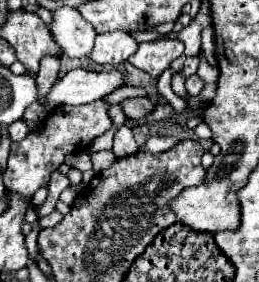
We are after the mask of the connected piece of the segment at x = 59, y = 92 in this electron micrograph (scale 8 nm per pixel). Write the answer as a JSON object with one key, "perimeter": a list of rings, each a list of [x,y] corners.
{"perimeter":[[[75,69],[55,81],[49,93],[49,105],[55,107],[55,105],[93,103],[125,85],[127,85],[127,79],[125,79],[125,73],[121,71],[97,73],[97,71]]]}

